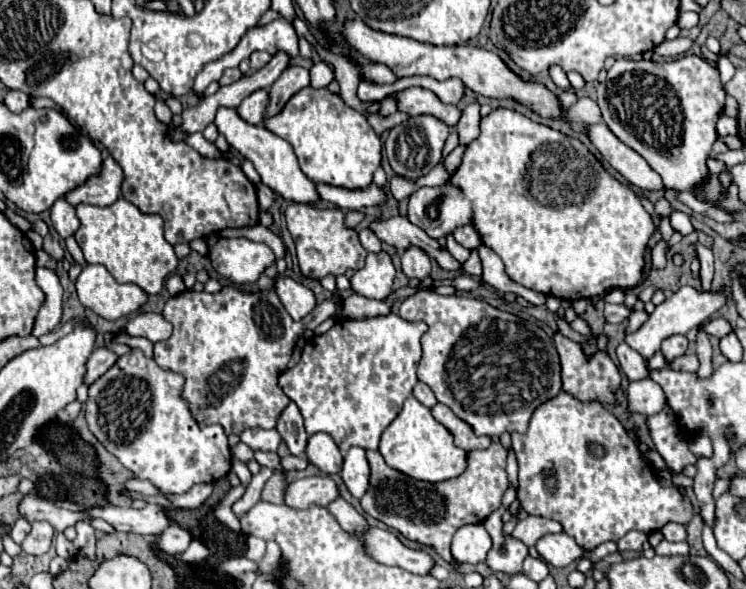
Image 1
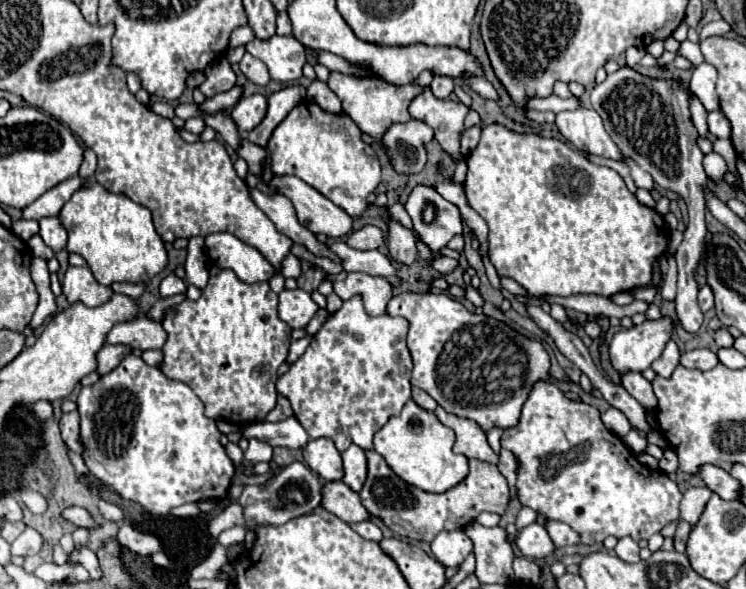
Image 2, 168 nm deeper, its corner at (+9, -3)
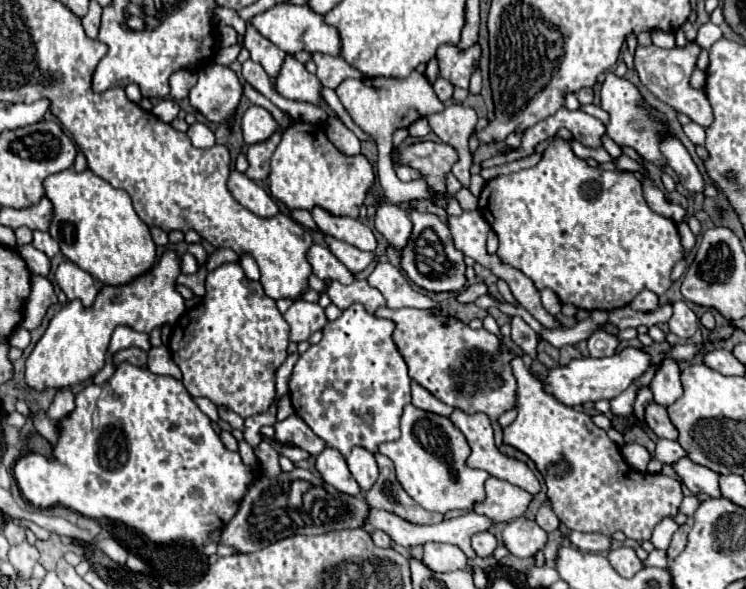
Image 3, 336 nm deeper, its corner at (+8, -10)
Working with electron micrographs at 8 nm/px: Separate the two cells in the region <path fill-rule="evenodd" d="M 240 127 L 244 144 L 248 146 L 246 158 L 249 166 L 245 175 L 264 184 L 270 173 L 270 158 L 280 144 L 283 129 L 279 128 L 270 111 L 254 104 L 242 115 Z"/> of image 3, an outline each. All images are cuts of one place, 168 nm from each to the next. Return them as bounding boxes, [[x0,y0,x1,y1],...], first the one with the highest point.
[[240,104,279,146],[245,128,283,183]]

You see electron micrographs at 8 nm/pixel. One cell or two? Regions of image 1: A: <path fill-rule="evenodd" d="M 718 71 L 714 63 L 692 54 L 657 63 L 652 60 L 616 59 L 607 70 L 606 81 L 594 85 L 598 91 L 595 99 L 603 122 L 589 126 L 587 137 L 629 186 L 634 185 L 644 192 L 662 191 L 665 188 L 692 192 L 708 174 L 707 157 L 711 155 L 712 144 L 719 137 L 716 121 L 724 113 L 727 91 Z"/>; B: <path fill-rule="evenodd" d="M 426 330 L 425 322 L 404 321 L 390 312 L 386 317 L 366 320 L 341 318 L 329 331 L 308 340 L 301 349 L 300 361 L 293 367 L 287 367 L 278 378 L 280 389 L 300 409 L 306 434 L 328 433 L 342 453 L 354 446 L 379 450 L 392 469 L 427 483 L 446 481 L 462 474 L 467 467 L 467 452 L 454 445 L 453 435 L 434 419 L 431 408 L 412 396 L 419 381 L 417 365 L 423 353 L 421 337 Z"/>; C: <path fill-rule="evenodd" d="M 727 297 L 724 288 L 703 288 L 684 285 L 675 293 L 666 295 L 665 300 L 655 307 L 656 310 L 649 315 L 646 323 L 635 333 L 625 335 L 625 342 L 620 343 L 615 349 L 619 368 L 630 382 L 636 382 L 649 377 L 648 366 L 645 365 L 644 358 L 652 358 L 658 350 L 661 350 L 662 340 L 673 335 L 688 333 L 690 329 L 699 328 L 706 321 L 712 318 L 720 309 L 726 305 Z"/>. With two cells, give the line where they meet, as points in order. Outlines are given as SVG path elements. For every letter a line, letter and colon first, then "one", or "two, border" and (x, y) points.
A: two, border (604, 121), (625, 144), (633, 148), (643, 158), (661, 178), (665, 187)
B: two, border (411, 396), (408, 396), (403, 401), (396, 416), (381, 433), (378, 441), (379, 449)
C: two, border (625, 343), (634, 349), (643, 358)

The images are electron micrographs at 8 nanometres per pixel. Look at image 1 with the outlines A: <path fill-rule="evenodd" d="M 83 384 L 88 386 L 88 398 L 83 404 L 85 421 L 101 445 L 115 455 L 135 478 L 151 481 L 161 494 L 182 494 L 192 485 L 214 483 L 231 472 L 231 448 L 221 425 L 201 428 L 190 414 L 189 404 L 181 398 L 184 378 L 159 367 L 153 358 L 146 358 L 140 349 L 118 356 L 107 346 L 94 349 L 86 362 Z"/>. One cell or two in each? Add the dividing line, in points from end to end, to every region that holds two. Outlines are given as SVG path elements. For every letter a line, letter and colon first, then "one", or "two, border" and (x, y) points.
A: two, border (118, 356), (104, 372), (88, 386)

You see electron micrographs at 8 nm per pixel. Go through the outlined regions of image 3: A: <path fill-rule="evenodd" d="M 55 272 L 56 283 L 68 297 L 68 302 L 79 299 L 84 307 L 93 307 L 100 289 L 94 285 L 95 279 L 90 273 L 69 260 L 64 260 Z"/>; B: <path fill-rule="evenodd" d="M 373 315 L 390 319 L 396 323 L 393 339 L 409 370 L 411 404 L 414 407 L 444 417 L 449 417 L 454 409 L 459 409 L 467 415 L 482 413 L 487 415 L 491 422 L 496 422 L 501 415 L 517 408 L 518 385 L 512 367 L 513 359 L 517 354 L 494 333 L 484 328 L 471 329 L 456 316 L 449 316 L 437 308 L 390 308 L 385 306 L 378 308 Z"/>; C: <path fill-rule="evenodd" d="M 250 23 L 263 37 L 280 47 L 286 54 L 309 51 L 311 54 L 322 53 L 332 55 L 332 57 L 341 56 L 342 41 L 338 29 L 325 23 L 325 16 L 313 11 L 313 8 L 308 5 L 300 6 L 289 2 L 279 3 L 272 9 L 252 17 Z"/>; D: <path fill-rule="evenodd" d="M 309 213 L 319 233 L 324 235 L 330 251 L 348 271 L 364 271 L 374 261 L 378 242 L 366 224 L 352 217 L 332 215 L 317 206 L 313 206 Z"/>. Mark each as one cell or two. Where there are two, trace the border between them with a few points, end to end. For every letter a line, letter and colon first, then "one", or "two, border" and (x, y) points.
A: one
B: two, border (411, 382), (417, 382), (437, 398), (454, 408)
C: one
D: two, border (324, 237), (329, 235), (363, 250), (371, 250), (373, 252)

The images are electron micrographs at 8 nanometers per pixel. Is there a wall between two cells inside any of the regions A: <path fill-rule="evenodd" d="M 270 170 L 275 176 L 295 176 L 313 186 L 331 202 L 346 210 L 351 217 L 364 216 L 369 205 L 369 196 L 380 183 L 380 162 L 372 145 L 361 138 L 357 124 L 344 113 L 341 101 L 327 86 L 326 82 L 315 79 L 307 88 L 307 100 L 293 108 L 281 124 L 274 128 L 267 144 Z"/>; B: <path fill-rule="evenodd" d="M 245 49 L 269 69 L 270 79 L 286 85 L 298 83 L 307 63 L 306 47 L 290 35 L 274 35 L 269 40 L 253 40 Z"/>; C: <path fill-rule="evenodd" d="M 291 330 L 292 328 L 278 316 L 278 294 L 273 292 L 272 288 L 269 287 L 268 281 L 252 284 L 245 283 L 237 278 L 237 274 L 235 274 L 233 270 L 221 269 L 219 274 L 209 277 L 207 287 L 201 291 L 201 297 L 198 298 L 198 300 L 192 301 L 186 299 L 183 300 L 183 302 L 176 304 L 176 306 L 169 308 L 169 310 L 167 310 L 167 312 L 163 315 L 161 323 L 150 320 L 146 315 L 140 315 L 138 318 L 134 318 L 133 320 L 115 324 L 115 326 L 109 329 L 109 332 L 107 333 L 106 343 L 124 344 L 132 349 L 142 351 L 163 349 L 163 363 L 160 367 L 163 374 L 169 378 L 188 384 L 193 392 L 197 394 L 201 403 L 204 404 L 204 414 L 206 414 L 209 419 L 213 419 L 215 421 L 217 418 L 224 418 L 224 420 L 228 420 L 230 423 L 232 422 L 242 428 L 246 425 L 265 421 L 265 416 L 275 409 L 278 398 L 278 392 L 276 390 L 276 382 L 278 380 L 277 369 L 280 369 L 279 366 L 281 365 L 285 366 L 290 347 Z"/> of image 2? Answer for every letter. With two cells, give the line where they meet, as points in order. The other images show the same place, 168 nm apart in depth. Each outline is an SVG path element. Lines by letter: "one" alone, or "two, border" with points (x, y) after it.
A: two, border (307, 100), (314, 101), (326, 111), (343, 113)
B: one
C: two, border (161, 323), (166, 333), (166, 340), (162, 345), (163, 348)

